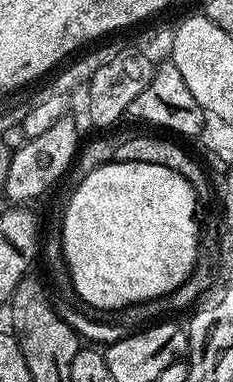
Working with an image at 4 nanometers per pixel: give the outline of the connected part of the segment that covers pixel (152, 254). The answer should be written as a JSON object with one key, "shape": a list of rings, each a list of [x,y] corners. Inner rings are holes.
{"shape":[[[111,163],[93,169],[80,181],[74,184],[71,196],[67,199],[67,208],[63,211],[61,226],[63,229],[63,259],[67,263],[71,275],[72,285],[77,295],[88,305],[101,310],[123,310],[124,307],[133,306],[135,303],[147,303],[153,299],[160,299],[162,295],[173,293],[191,275],[199,257],[201,226],[195,220],[195,207],[197,196],[194,189],[181,177],[181,173],[173,173],[173,169],[165,169],[165,165],[149,165],[148,163]]]}

